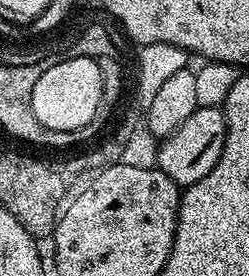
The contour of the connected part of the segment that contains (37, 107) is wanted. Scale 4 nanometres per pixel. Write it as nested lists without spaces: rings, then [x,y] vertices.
[[[66,56],[62,63],[39,76],[35,92],[31,92],[31,108],[39,124],[55,130],[75,130],[88,125],[96,116],[103,92],[104,82],[98,59]]]

